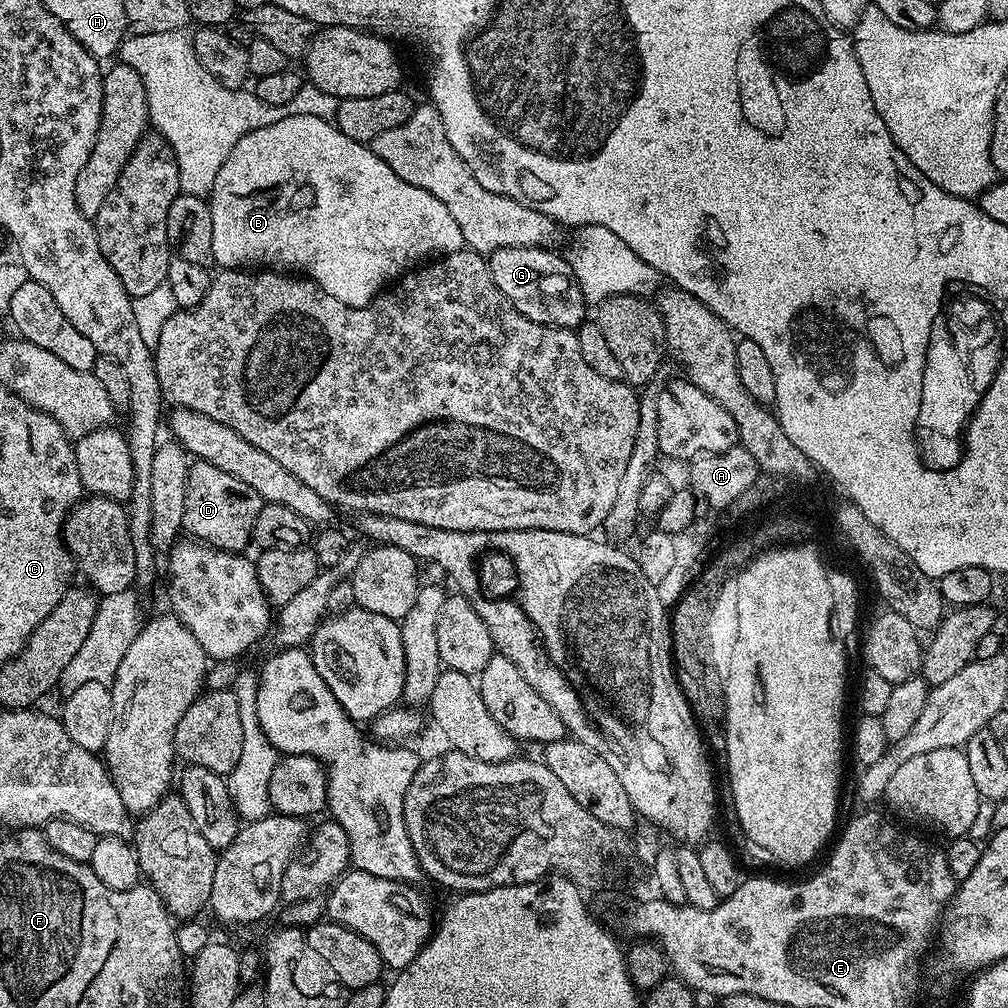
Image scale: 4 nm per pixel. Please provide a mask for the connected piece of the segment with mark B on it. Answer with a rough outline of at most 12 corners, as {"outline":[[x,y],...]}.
{"outline":[[332,120],[230,150],[221,269],[361,308],[465,247],[450,210]]}

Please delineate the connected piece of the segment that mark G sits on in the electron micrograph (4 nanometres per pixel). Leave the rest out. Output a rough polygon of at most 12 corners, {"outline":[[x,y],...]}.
{"outline":[[514,246],[487,262],[526,318],[573,330],[584,295],[556,250]]}

